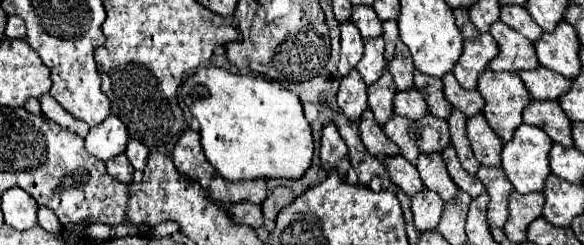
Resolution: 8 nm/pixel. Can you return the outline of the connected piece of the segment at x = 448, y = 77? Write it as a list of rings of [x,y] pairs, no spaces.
[[[446,73],[442,77],[442,83],[444,83],[444,97],[454,109],[460,109],[466,117],[472,117],[472,115],[482,111],[482,107],[484,107],[482,101],[484,99],[480,99],[478,91],[462,89],[452,73]]]

